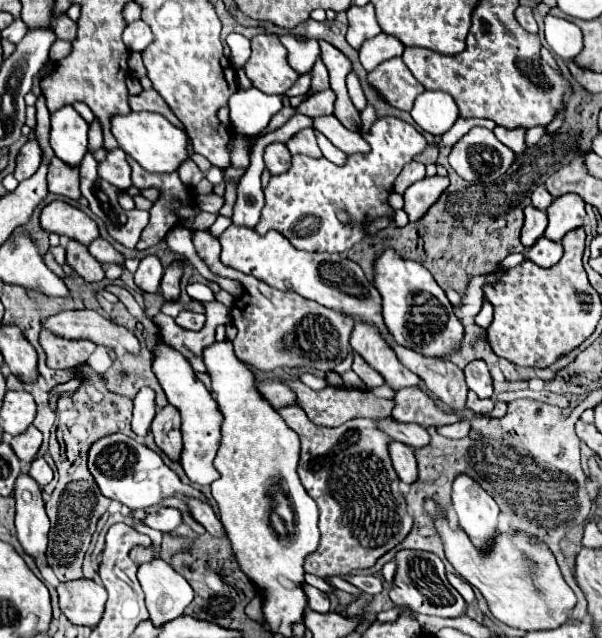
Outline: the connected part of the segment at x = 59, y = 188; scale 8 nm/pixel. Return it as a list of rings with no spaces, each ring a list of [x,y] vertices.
[[[57,157],[49,161],[49,173],[47,173],[47,185],[49,193],[63,195],[71,201],[79,201],[79,175],[77,171],[69,171]]]

